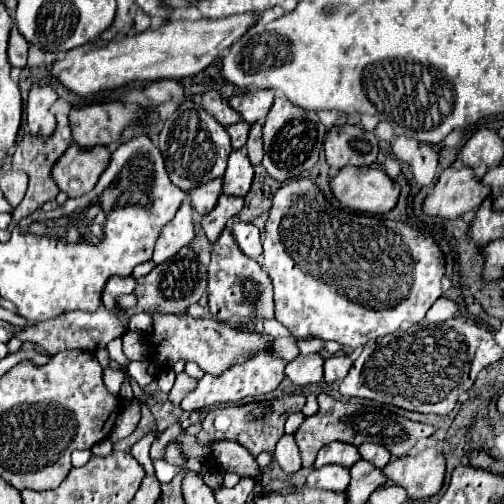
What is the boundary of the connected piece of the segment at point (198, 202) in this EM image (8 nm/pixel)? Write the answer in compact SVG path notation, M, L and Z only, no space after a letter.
M215 178L215 182L207 182L207 184L191 190L189 196L191 196L191 204L199 216L209 214L221 196L221 178Z

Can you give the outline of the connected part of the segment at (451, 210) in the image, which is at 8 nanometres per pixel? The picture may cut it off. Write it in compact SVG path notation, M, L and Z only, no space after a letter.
M449 166L441 172L437 184L425 198L423 212L427 216L441 216L453 220L473 208L479 208L489 194L491 188L475 178L473 168Z

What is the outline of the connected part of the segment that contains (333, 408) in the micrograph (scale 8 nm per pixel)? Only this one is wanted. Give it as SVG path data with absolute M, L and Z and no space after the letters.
M319 394L317 400L319 400L319 412L315 416L303 420L303 424L293 434L299 444L299 450L301 450L301 460L303 460L301 466L303 468L311 468L317 452L335 440L347 442L353 446L361 446L363 442L375 442L379 446L385 446L393 458L401 458L413 450L417 440L429 438L435 432L433 426L411 422L399 414L389 412L387 408L383 408L377 402L341 402L327 394Z

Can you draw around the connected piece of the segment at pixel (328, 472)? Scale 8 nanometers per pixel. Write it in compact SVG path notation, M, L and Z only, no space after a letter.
M331 464L331 466L315 468L307 478L307 486L341 492L341 490L347 490L349 480L351 480L349 478L349 468L339 466L339 464Z

